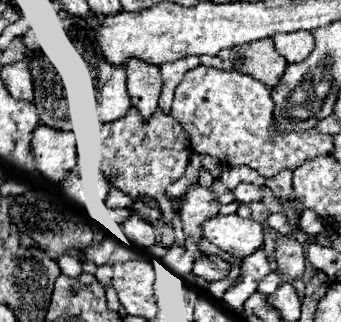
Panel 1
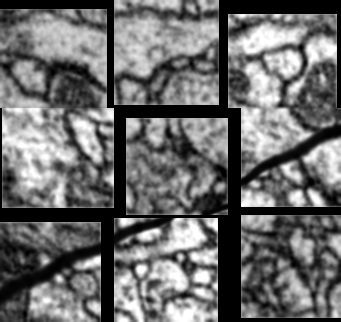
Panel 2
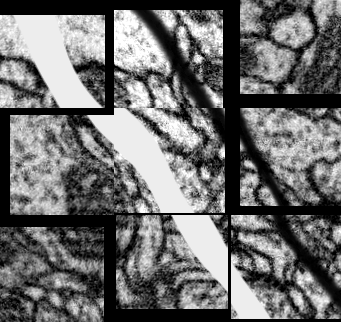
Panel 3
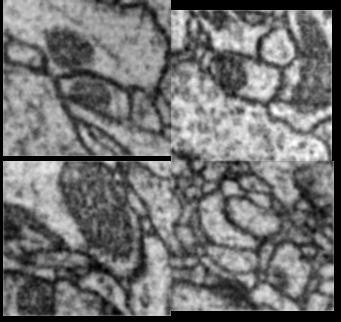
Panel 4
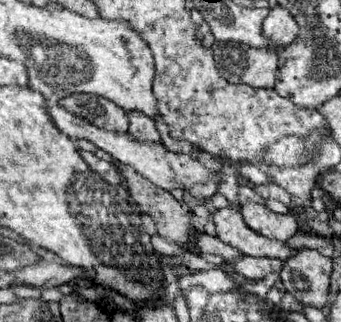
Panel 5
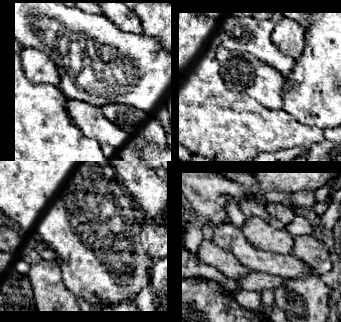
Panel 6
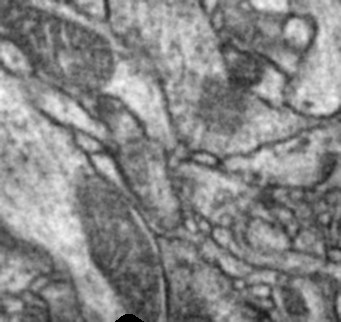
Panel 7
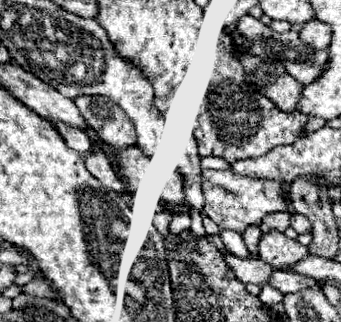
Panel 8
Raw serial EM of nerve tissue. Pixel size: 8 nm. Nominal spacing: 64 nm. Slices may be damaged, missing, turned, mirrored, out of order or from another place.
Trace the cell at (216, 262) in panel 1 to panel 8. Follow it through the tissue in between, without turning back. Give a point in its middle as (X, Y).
(286, 282)

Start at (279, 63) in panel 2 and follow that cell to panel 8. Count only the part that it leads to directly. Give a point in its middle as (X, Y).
(315, 34)

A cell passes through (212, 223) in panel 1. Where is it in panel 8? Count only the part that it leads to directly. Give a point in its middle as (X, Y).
(282, 253)

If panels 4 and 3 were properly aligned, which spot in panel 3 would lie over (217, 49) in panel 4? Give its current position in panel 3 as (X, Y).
(209, 59)

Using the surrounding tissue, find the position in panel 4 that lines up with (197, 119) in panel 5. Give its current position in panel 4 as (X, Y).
(192, 132)

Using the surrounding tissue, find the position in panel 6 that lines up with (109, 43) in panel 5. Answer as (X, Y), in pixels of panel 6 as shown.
(153, 55)

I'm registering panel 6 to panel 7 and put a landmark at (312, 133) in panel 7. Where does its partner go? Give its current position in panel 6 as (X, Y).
(316, 142)

